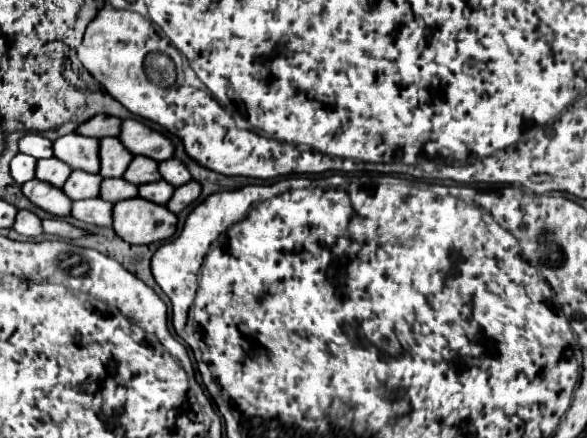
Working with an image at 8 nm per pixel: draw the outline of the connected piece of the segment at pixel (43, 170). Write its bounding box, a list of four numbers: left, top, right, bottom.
[37,157,73,187]

